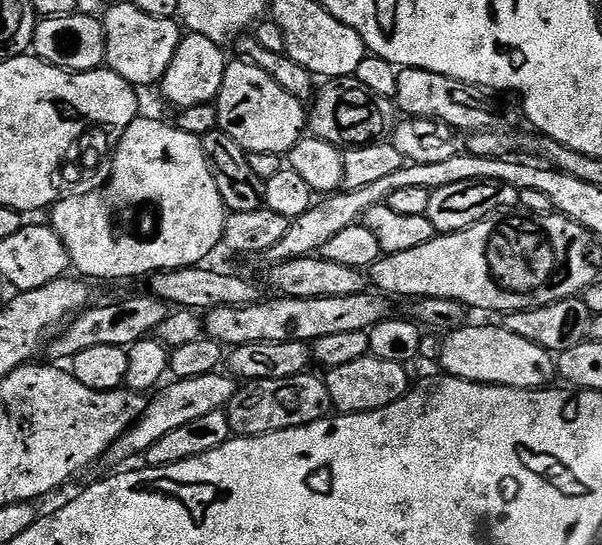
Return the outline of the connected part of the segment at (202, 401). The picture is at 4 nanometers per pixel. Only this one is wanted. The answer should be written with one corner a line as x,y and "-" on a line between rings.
214,372
207,376
191,376
190,378
178,378
162,385
148,399
145,412
129,427
115,445
109,450
108,461
125,462
128,458
144,455
155,440
167,436
167,432
175,432
175,428
183,428
183,424
191,424
191,420
199,420
216,410
225,410
228,407
231,396
235,396
239,385
238,379
225,372

